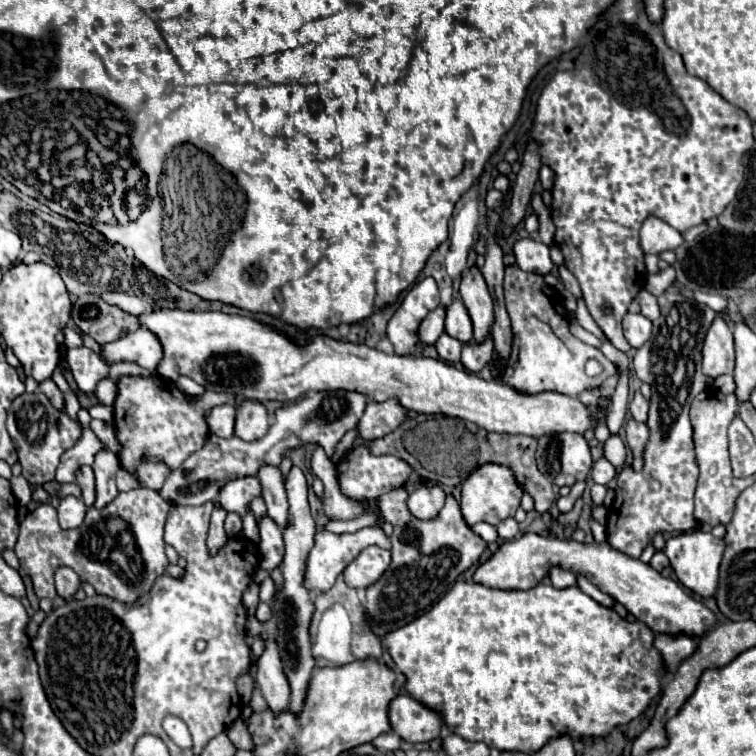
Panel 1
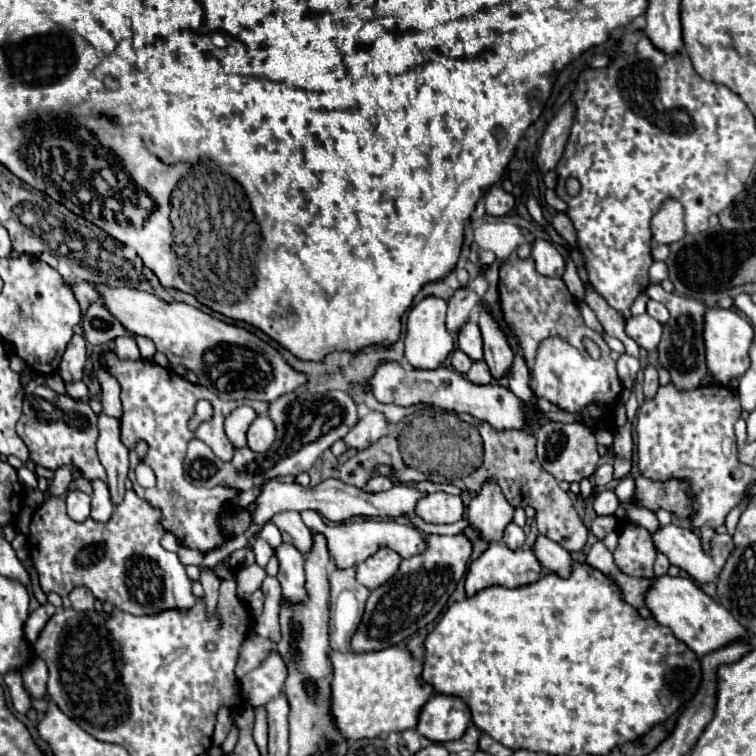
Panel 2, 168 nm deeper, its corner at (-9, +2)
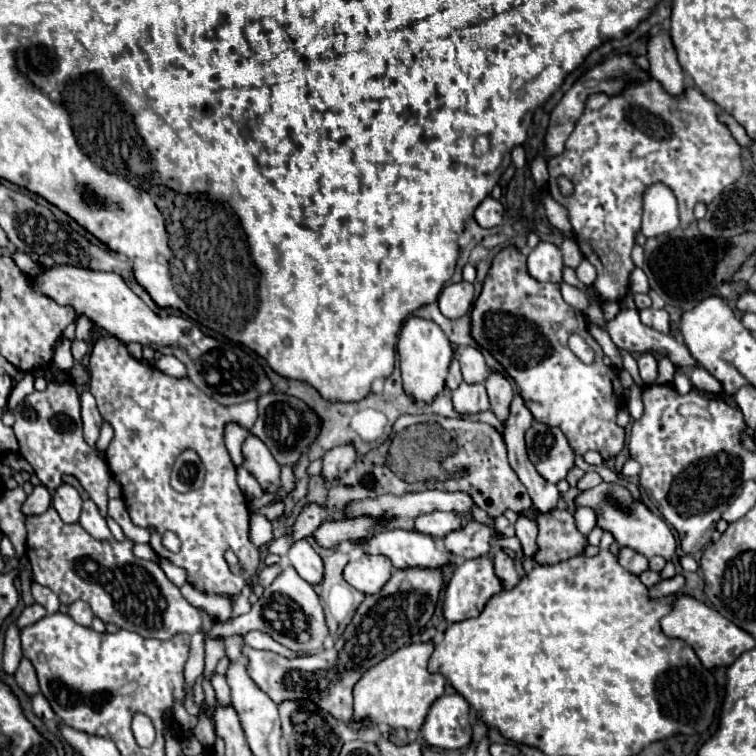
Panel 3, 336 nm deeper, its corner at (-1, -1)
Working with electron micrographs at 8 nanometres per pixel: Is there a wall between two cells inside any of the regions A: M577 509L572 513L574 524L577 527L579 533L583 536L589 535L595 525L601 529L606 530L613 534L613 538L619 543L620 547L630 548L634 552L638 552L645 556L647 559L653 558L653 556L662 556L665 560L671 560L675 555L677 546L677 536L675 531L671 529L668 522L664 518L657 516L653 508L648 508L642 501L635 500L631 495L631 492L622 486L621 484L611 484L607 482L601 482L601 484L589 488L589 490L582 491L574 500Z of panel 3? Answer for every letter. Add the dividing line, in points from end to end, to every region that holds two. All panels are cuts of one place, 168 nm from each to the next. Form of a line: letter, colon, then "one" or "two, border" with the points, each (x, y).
A: two, border (577, 508), (579, 506), (588, 507), (595, 516), (596, 525)

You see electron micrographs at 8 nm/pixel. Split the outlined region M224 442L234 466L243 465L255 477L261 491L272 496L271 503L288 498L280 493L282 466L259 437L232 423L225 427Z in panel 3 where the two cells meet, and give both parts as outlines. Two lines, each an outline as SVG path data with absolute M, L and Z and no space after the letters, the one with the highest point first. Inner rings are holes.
M237 423L227 424L224 431L224 442L234 466L241 466L244 462L242 447L250 432Z
M250 435L242 447L244 456L243 467L255 477L261 491L272 496L271 503L285 501L288 495L280 493L281 467L260 438Z

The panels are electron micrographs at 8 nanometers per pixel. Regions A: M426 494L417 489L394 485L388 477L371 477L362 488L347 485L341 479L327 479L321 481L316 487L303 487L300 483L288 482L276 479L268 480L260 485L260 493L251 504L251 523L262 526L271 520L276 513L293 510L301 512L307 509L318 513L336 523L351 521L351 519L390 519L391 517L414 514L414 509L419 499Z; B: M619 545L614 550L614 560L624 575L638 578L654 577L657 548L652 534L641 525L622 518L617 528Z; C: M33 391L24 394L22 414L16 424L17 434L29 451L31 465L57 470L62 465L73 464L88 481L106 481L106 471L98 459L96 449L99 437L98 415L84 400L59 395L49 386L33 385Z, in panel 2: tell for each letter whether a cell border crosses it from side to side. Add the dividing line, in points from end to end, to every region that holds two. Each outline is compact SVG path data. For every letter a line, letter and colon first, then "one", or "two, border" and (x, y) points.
A: two, border (394, 486), (387, 491), (375, 493), (364, 492), (362, 488)
B: one
C: one

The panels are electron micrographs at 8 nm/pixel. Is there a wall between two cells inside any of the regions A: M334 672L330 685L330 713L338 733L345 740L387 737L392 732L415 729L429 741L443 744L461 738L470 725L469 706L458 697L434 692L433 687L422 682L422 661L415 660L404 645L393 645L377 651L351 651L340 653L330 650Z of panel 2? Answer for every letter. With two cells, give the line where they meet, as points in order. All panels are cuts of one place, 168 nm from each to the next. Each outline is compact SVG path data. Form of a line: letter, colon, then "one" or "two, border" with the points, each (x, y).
A: two, border (434, 692), (418, 710), (414, 728)

